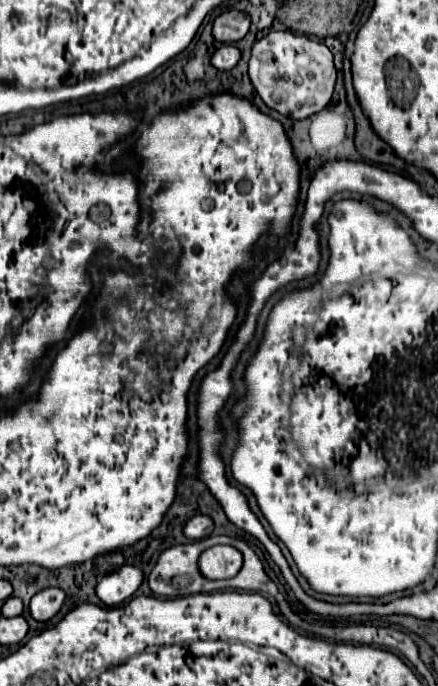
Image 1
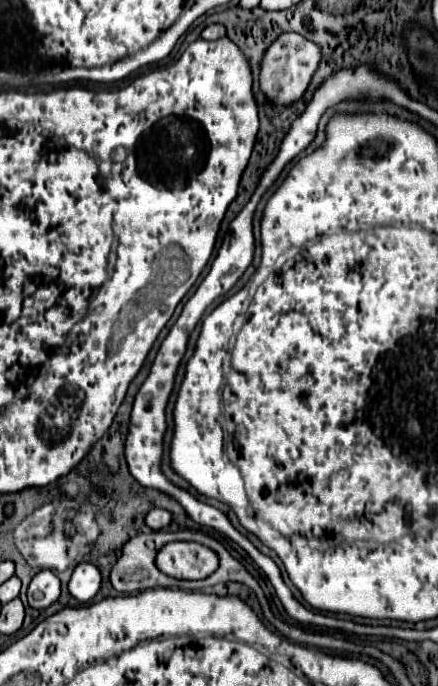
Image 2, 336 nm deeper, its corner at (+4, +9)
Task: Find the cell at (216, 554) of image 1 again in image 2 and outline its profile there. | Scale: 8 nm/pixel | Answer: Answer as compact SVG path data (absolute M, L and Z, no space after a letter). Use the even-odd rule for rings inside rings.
M176 541L158 551L156 567L176 579L206 579L216 571L218 555L200 543Z

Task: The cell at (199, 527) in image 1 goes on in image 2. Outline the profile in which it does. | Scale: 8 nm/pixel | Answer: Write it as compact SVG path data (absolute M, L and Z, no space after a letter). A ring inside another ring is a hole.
M152 509L144 519L144 523L150 529L164 529L166 525L170 525L170 521L172 521L172 515L166 509Z

